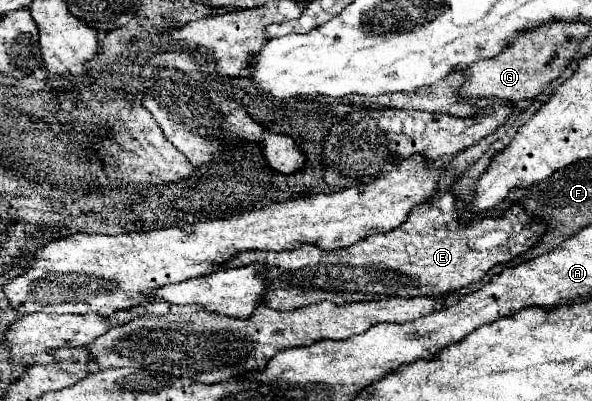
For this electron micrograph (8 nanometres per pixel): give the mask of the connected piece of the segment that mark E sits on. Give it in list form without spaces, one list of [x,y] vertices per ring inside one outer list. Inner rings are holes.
[[[451,192],[441,194],[441,198],[433,198],[423,206],[415,206],[411,210],[407,222],[391,232],[369,236],[349,248],[325,252],[317,246],[303,246],[289,252],[243,252],[231,262],[223,266],[243,266],[251,262],[263,262],[269,266],[267,272],[267,292],[265,304],[273,310],[297,310],[299,306],[309,306],[315,302],[329,300],[337,306],[347,302],[363,302],[363,300],[379,300],[391,296],[443,296],[449,292],[457,292],[471,282],[479,282],[489,268],[495,264],[507,264],[517,256],[529,252],[547,232],[547,224],[543,218],[529,216],[523,206],[513,204],[499,218],[479,218],[473,222],[463,222],[455,210],[455,196]]]

